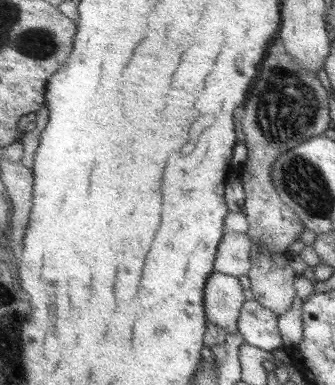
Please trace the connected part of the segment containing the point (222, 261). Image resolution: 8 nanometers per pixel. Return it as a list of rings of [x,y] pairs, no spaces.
[[[228,231],[220,244],[215,269],[236,277],[249,276],[253,268],[252,247],[249,233]]]

